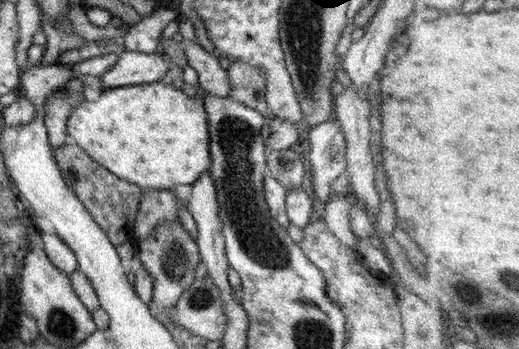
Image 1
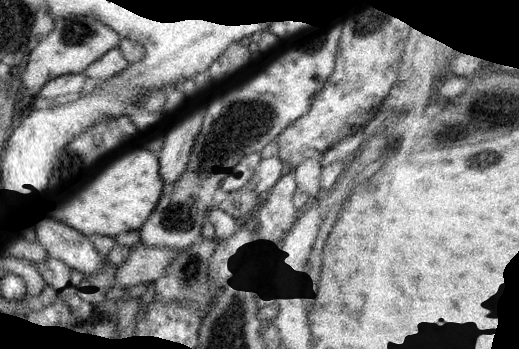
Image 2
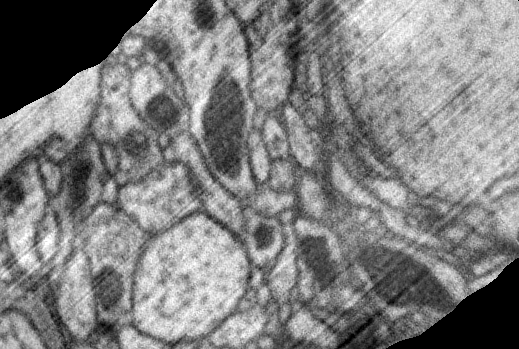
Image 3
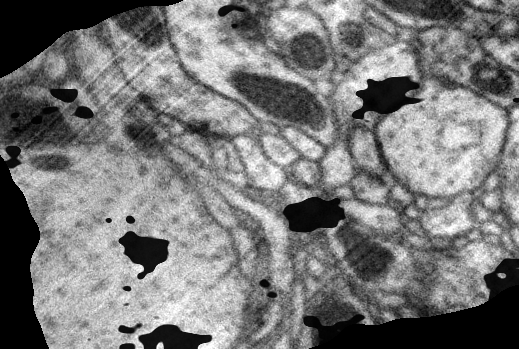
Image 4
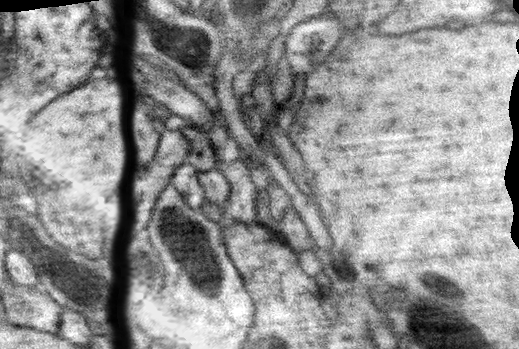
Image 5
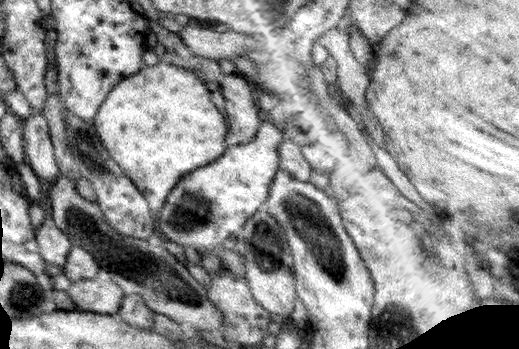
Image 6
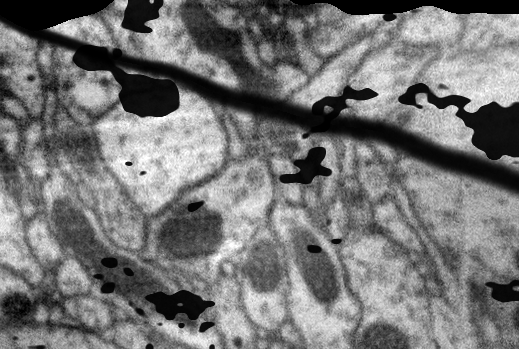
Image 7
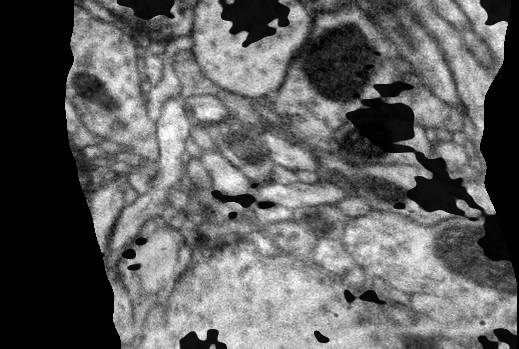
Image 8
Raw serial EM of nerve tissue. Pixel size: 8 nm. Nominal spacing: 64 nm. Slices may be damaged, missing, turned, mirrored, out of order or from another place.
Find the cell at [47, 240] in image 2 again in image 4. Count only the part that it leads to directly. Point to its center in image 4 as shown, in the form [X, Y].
[454, 220]

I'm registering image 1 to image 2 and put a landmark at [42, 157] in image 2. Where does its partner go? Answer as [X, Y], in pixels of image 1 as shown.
[46, 176]

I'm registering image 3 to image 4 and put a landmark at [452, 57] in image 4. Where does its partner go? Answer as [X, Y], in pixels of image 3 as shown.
[109, 246]

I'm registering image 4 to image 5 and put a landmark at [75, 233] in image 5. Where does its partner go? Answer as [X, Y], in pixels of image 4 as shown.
[449, 44]

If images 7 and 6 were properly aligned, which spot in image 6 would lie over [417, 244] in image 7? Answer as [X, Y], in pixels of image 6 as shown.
[406, 203]

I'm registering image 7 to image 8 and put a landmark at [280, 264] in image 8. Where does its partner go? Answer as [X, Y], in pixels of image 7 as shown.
[398, 164]

